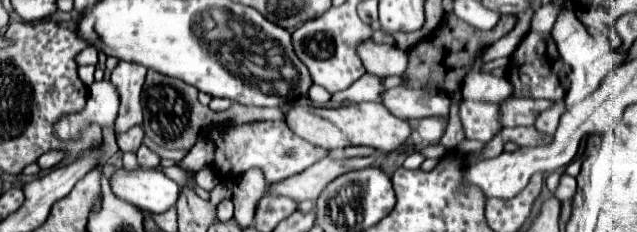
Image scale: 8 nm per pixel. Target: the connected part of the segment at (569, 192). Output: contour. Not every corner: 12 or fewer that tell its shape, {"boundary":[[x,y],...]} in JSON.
{"boundary":[[562,174],[554,194],[564,202],[576,192],[576,178]]}

